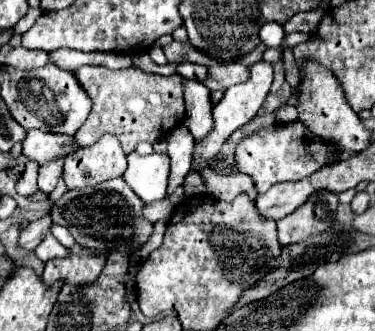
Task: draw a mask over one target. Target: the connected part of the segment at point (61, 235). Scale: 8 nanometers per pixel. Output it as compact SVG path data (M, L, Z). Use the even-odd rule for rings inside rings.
M53 223L51 231L53 236L65 247L71 248L75 243L74 238L66 227Z

